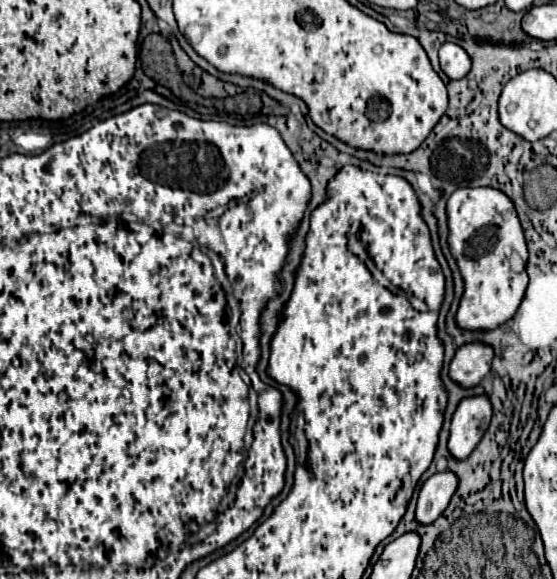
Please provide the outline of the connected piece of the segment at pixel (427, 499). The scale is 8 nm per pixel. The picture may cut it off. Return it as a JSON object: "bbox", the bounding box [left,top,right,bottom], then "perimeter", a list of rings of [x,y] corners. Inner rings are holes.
{"bbox":[416,470,458,524],"perimeter":[[[450,470],[436,472],[430,476],[418,496],[418,508],[416,508],[416,518],[422,524],[434,522],[448,506],[450,498],[454,496],[458,488],[458,476]]]}

